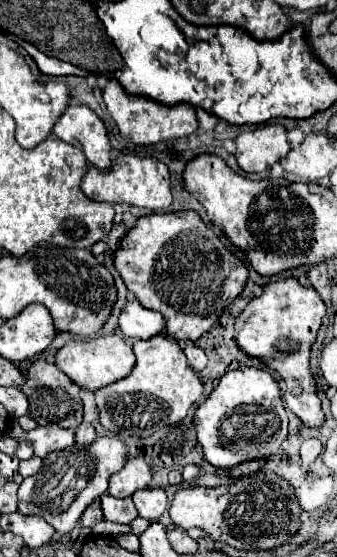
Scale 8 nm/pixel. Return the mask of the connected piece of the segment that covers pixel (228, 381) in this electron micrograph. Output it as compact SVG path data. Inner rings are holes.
M238 368L226 372L214 392L198 406L194 428L204 458L216 468L234 468L258 454L270 456L272 450L284 442L288 432L288 416L278 382L268 370L260 368Z

